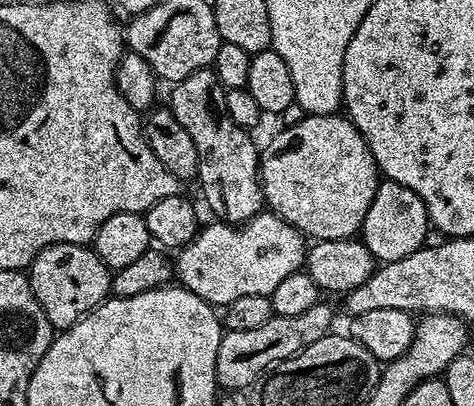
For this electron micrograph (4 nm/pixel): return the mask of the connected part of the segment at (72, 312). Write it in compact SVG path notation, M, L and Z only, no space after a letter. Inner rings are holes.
M53 244L31 261L29 277L33 296L37 296L37 304L41 304L45 316L49 316L49 324L62 332L107 301L113 274L90 245Z

